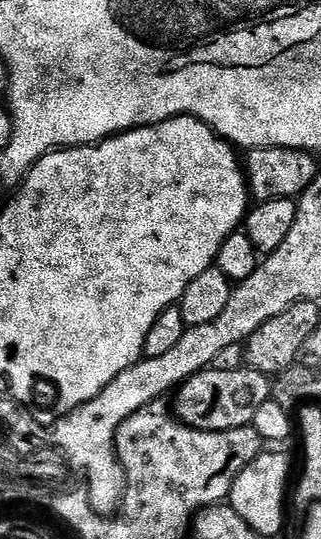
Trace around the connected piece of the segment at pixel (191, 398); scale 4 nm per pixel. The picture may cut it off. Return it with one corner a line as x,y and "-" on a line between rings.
213,367
202,369
201,372
194,373
188,381
183,382
178,389
174,390
175,405
173,401
173,413
179,424
188,425
190,429
196,429
197,431
220,433
221,431
245,429
254,422
257,411
261,411
261,403
272,400
271,385
273,389
273,381
268,374
253,371
246,367
237,371
217,371

